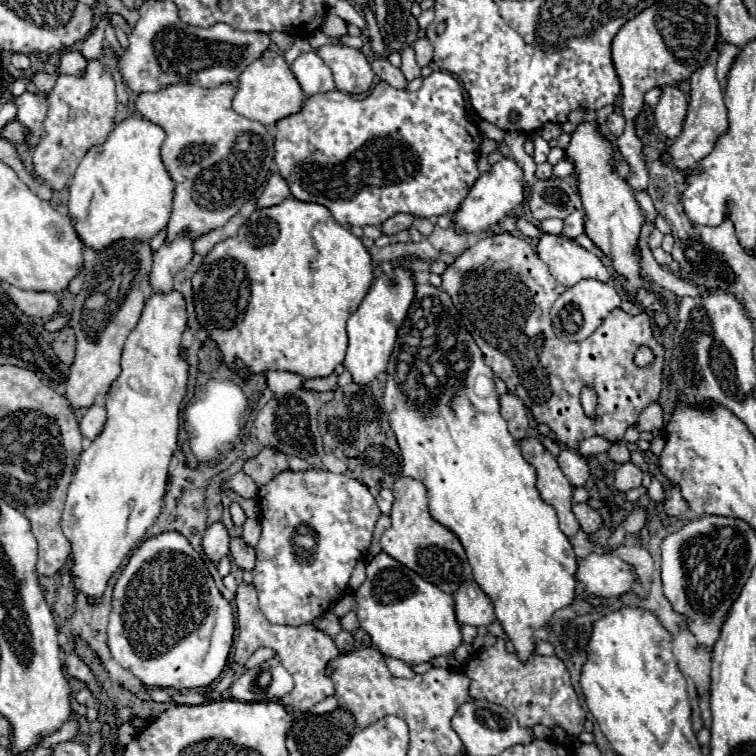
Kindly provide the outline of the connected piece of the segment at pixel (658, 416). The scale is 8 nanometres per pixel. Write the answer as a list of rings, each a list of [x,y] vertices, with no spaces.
[[[652,402],[648,408],[642,410],[642,414],[640,414],[638,422],[636,422],[636,428],[638,428],[640,432],[642,432],[642,430],[652,432],[654,436],[662,432],[662,428],[664,428],[664,426],[662,426],[662,408],[660,408],[658,402]]]

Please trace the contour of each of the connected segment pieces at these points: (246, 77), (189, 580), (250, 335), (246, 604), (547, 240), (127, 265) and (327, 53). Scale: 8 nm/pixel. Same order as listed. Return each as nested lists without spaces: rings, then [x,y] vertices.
[[[266,50],[238,76],[238,90],[232,100],[232,110],[248,120],[256,120],[264,126],[274,126],[276,120],[298,112],[302,108],[302,102],[304,92],[282,54],[278,54],[276,50]]]
[[[164,532],[140,544],[122,570],[114,594],[108,622],[108,644],[112,658],[146,686],[156,688],[200,688],[212,684],[226,666],[234,634],[232,606],[218,592],[204,560],[178,532]]]
[[[286,198],[278,206],[252,212],[238,234],[216,244],[192,276],[198,324],[222,352],[224,364],[242,360],[252,374],[286,370],[302,378],[324,378],[344,362],[348,348],[346,320],[360,306],[372,284],[372,258],[360,238],[340,226],[322,204]]]
[[[240,584],[238,586],[238,594],[236,594],[236,618],[238,618],[238,640],[236,640],[236,650],[234,650],[234,660],[244,666],[246,660],[262,646],[276,650],[278,660],[282,662],[282,666],[292,674],[294,678],[294,690],[290,692],[290,702],[296,710],[310,710],[312,706],[316,706],[318,702],[322,702],[324,698],[334,694],[334,684],[332,680],[326,676],[324,668],[328,664],[328,660],[336,658],[340,652],[334,646],[334,640],[324,634],[322,630],[314,628],[312,624],[302,624],[302,626],[278,626],[278,624],[270,624],[266,620],[266,616],[260,612],[258,608],[258,598],[256,598],[256,590],[252,584]]]
[[[542,234],[538,242],[538,256],[548,264],[552,276],[568,288],[584,278],[594,278],[598,282],[608,282],[610,278],[606,266],[596,254],[564,236]]]
[[[120,240],[96,254],[94,268],[86,274],[80,294],[74,298],[70,326],[76,332],[76,360],[70,366],[66,382],[66,400],[72,410],[88,408],[96,396],[106,394],[120,374],[120,352],[124,340],[138,324],[146,298],[150,296],[148,276],[152,268],[152,252],[146,242]]]
[[[326,44],[326,46],[320,46],[316,54],[334,72],[338,90],[348,92],[348,94],[362,94],[372,88],[374,72],[360,50],[348,48],[348,46]]]

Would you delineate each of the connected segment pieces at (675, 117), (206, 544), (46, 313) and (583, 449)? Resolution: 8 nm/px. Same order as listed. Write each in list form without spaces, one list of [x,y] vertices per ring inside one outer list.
[[[666,86],[654,110],[658,130],[670,140],[676,138],[682,132],[686,110],[688,110],[688,100],[684,92],[680,92],[676,86]]]
[[[222,522],[208,526],[208,530],[202,538],[202,550],[210,562],[218,564],[220,558],[228,556],[228,544],[230,544],[230,536]]]
[[[10,286],[8,296],[26,316],[52,318],[60,310],[60,302],[52,292],[34,292],[34,290],[22,290],[22,288]]]
[[[592,436],[588,440],[584,440],[580,446],[578,446],[578,452],[582,456],[592,456],[592,454],[598,454],[604,450],[604,438],[600,436]]]

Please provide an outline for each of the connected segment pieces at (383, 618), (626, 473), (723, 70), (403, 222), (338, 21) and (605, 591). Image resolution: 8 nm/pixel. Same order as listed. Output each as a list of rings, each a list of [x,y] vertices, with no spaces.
[[[380,552],[366,566],[366,582],[356,590],[356,616],[360,628],[370,636],[372,644],[388,658],[398,658],[410,666],[420,662],[430,662],[436,656],[452,654],[462,644],[460,624],[454,616],[454,596],[442,592],[434,584],[422,580],[418,574],[402,566],[398,560],[390,558],[386,552]]]
[[[626,462],[620,466],[620,470],[616,470],[616,478],[614,478],[614,486],[620,492],[628,492],[632,488],[640,488],[642,486],[642,470],[636,468],[632,462]]]
[[[724,44],[722,46],[716,65],[716,76],[719,82],[726,78],[739,52],[740,48],[735,45]]]
[[[394,214],[382,224],[382,234],[398,234],[402,230],[408,230],[414,222],[414,216],[410,214]]]
[[[330,12],[324,16],[324,24],[320,26],[320,30],[322,30],[328,38],[338,38],[338,36],[348,34],[346,22],[344,22],[342,18],[338,18],[336,14],[330,14]]]
[[[592,552],[586,558],[578,558],[576,580],[596,596],[620,596],[636,584],[632,568],[610,552]]]

